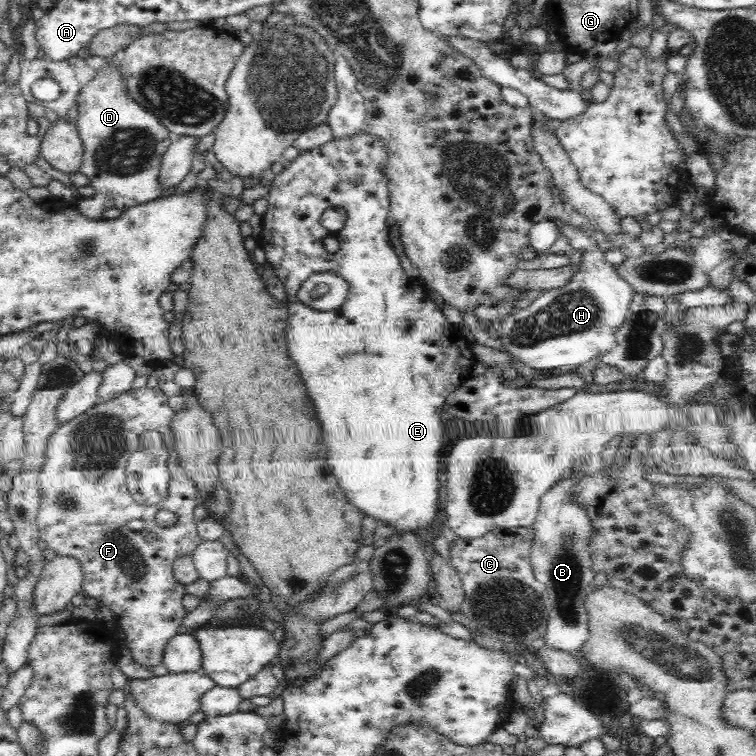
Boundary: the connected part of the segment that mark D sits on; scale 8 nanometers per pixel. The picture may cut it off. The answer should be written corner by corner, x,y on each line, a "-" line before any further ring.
111,56
106,57
105,61
106,68
95,70
90,80
74,93
74,107
78,113
76,130
84,147
80,172
90,178
89,185
94,188
92,198
78,198
74,203
77,211
90,220
102,220
102,214
110,208
125,211
162,197
165,188
158,179
162,157
173,143
170,139
170,131
160,123
160,120
128,95
124,75
121,74
122,60

